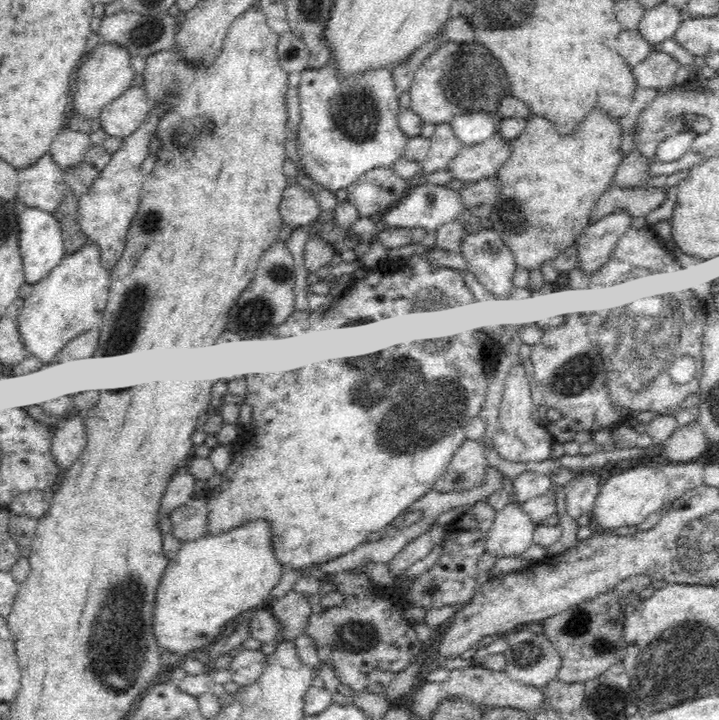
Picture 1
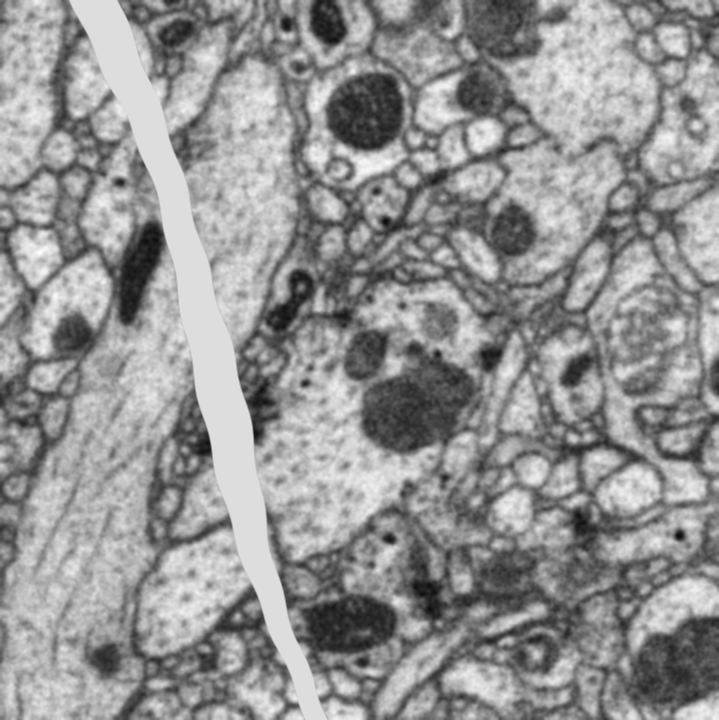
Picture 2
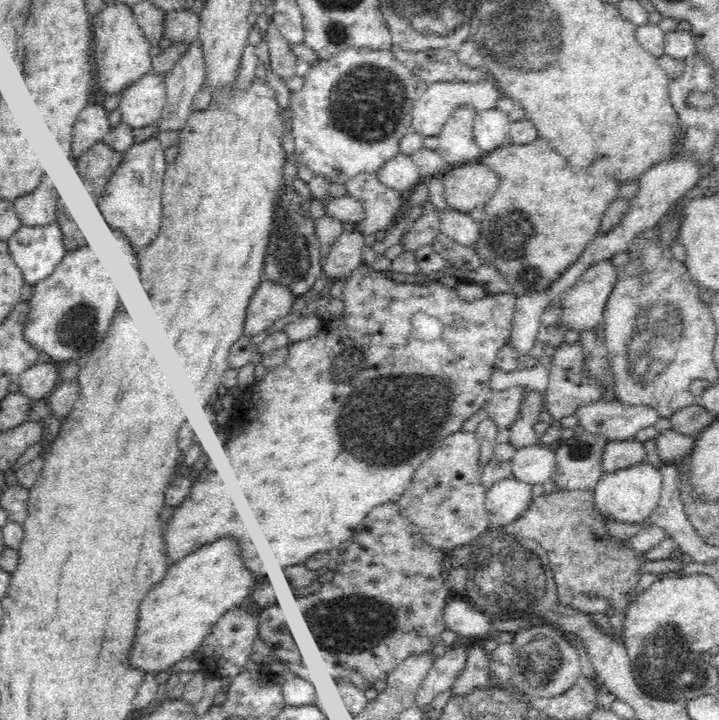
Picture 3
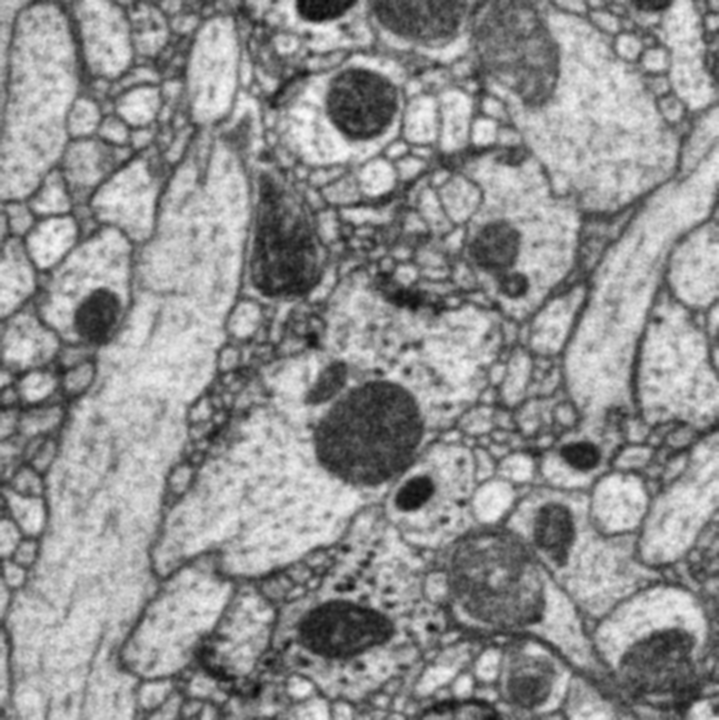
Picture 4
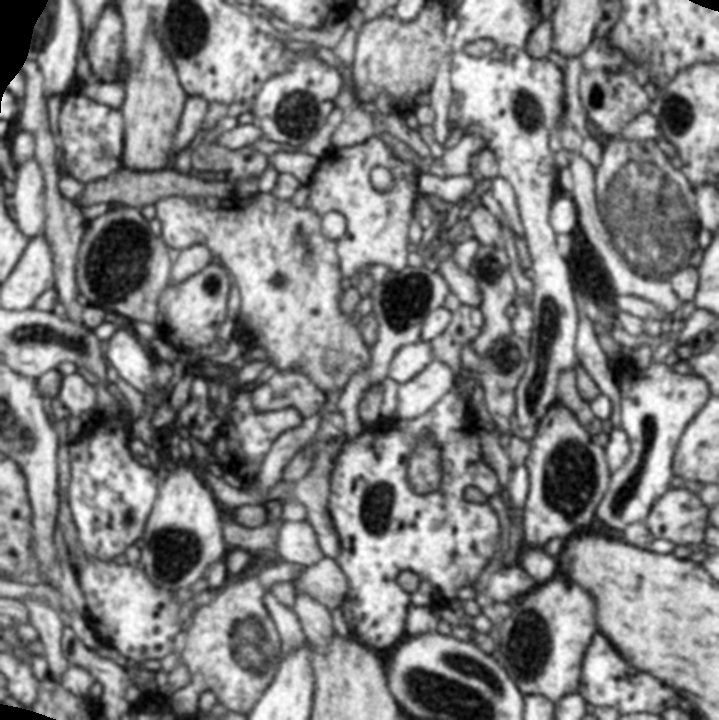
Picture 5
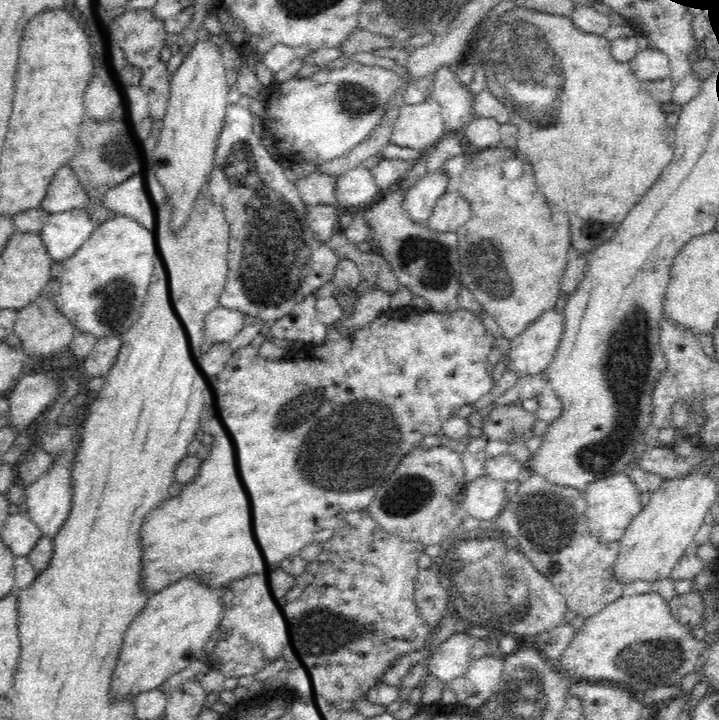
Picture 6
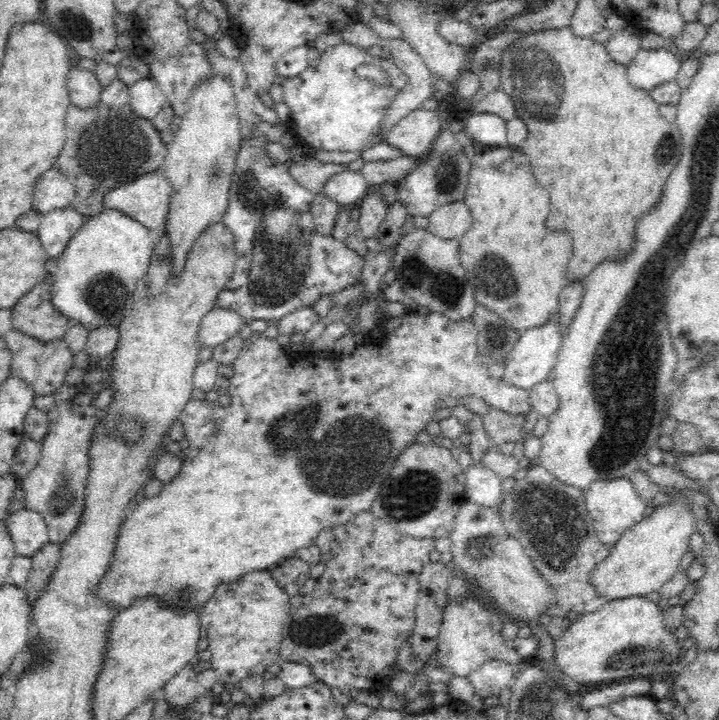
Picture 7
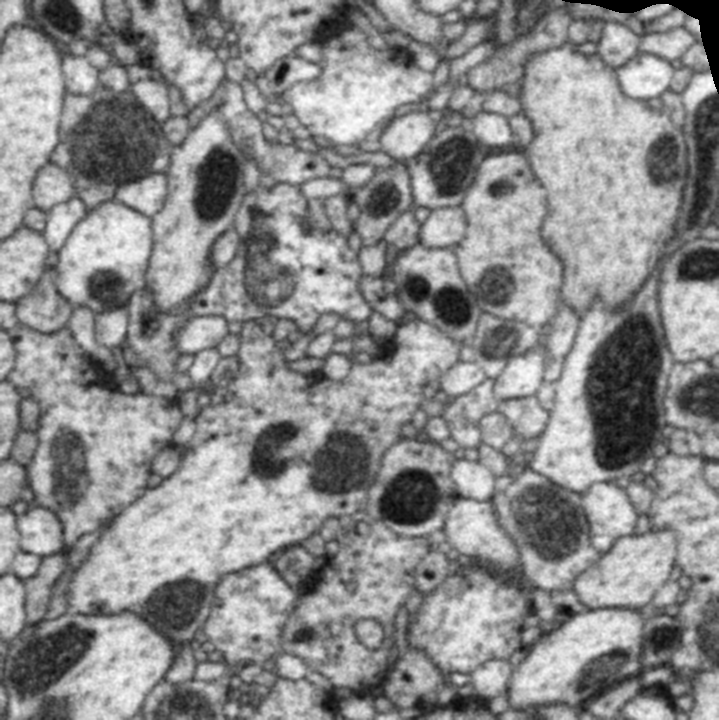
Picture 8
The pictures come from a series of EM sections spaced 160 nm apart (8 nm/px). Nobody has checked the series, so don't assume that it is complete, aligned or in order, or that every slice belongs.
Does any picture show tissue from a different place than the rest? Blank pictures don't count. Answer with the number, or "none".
5

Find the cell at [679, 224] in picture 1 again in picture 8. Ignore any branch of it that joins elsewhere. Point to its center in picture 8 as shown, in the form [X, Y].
[704, 306]

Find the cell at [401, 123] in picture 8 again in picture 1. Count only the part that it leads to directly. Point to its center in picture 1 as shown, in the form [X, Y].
[459, 78]

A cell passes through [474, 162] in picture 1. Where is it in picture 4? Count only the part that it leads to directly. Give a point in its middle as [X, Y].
[461, 198]

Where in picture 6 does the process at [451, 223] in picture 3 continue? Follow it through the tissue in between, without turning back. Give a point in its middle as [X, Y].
[420, 200]

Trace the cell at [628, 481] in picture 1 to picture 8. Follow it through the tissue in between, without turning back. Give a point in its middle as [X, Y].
[611, 514]

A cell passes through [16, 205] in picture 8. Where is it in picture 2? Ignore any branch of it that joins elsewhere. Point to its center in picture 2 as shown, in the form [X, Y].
[21, 107]

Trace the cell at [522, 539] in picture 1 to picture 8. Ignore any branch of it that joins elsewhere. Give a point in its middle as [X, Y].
[472, 480]

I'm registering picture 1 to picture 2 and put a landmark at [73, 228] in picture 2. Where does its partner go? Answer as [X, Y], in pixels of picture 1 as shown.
[77, 212]

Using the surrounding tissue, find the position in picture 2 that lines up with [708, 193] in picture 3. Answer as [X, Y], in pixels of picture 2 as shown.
[700, 198]

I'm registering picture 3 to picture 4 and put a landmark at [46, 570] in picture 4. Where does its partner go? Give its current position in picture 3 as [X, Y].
[37, 575]

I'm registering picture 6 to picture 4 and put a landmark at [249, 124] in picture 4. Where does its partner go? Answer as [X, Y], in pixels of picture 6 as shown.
[236, 128]

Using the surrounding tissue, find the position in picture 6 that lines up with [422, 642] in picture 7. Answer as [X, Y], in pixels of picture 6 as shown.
[415, 644]

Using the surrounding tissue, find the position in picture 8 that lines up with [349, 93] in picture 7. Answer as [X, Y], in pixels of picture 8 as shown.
[349, 93]

